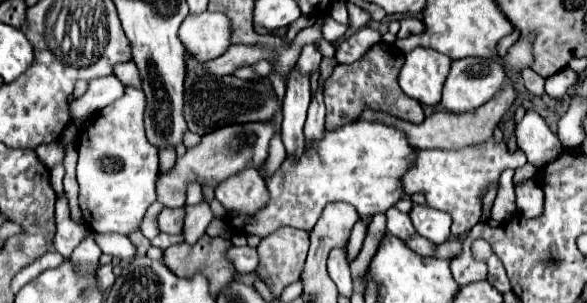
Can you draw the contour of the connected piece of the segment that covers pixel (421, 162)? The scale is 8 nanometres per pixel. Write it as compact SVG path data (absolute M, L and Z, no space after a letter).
M495 138L461 150L421 150L415 160L415 166L411 166L411 170L405 174L403 186L407 194L415 194L415 192L423 194L431 208L449 212L453 216L451 234L457 238L467 234L479 222L481 198L493 182L499 186L501 172L505 168L515 170L525 162L527 158L521 150L511 154L507 152L505 142L503 140L497 142Z

